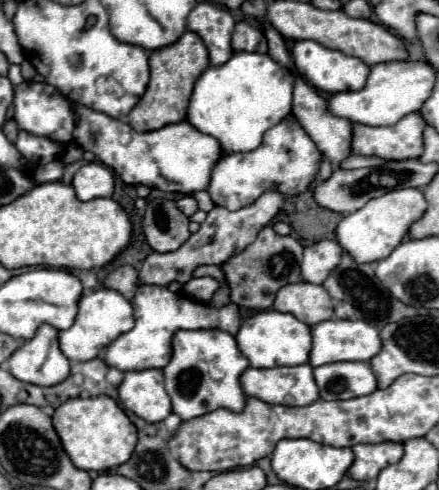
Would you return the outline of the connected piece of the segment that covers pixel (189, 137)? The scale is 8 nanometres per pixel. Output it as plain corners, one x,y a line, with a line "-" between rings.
73,104
73,112
77,114
73,130
75,142
83,150
93,152
105,166
119,174
125,184
145,184
161,192
191,194
207,188
211,170
221,158
219,142
213,136
193,128
187,120
167,124
153,132
137,132
127,122
111,118
83,104

